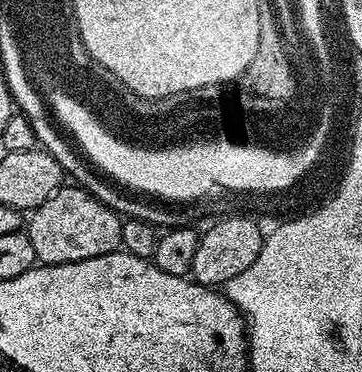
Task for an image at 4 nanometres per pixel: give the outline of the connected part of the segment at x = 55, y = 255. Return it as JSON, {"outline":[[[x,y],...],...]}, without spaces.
{"outline":[[[64,184],[54,196],[50,196],[50,200],[31,211],[26,222],[26,233],[30,244],[34,244],[37,263],[46,266],[70,264],[117,253],[121,249],[122,218],[80,186]]]}

